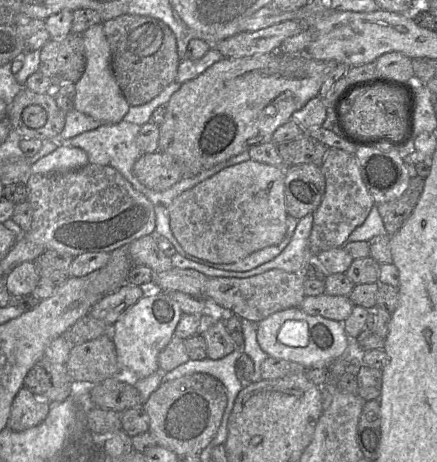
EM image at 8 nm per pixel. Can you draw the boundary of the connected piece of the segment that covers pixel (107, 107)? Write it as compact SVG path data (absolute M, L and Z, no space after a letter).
M101 23L89 27L81 35L85 67L81 78L75 83L73 107L75 110L99 121L101 124L116 124L124 119L130 105L126 101L112 71L110 45Z

